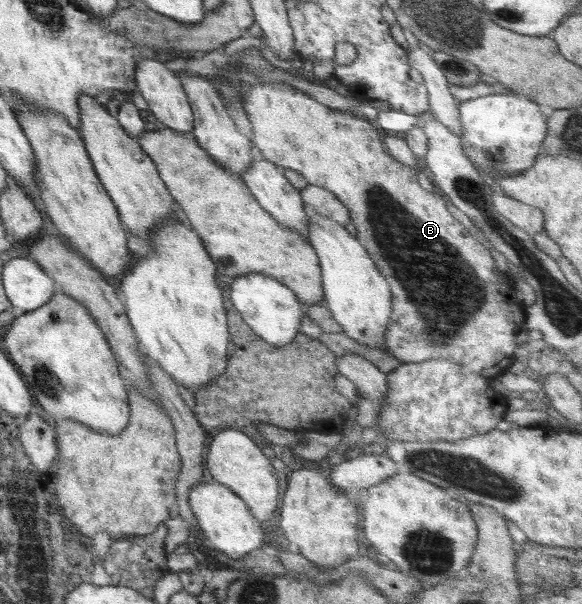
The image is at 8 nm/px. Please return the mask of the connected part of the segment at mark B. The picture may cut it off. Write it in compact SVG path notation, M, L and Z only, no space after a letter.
M246 76L246 86L243 90L243 107L247 118L251 121L253 127L252 145L257 147L263 158L269 162L273 162L281 168L296 170L303 178L306 178L311 185L320 186L330 190L336 197L348 208L350 212L349 218L351 224L357 230L355 238L365 247L365 250L372 257L373 262L377 265L379 272L385 277L389 283L392 294L392 313L386 328L386 337L384 345L386 351L401 363L417 363L423 360L441 360L443 366L449 370L449 364L457 364L459 368L465 368L467 372L479 374L479 376L492 377L497 371L499 364L503 358L513 357L515 350L515 337L524 330L524 320L526 315L526 305L515 298L514 286L517 282L516 278L505 278L507 273L497 274L499 269L495 266L492 250L484 247L481 242L475 240L475 237L469 233L470 230L460 224L447 209L448 200L446 196L437 188L433 191L427 191L419 185L417 174L419 168L413 168L405 164L401 164L394 160L386 153L384 142L382 141L384 134L380 130L376 130L372 122L365 120L362 116L352 115L348 110L341 111L339 109L329 109L323 104L316 102L313 98L295 90L287 84L269 84L259 81L256 77Z

